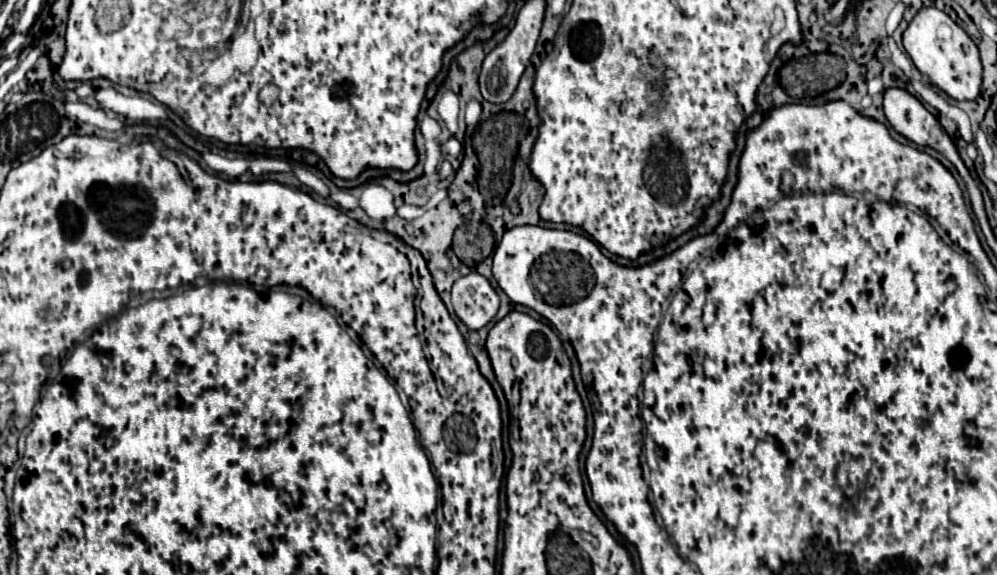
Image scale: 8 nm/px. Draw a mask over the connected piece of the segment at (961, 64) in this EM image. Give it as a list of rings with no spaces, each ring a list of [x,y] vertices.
[[[921,8],[907,30],[903,32],[903,46],[917,70],[939,90],[953,100],[975,100],[981,92],[981,62],[979,50],[969,34],[959,28],[939,8]]]

